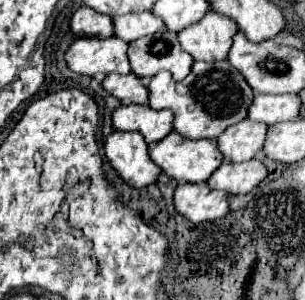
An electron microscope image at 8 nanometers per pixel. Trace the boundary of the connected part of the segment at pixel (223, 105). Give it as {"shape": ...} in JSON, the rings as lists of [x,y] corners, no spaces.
{"shape":[[[228,61],[194,63],[184,81],[174,81],[168,71],[156,73],[148,83],[148,105],[154,109],[170,109],[174,113],[174,131],[186,139],[214,139],[226,127],[242,121],[254,99],[250,85],[244,77],[228,65]]]}

